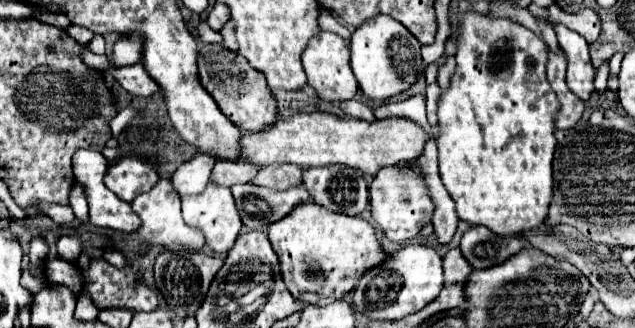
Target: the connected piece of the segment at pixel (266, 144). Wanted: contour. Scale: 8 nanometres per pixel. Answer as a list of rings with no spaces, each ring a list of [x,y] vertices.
[[[298,113],[288,119],[278,119],[268,129],[240,135],[240,163],[252,163],[256,167],[294,163],[302,169],[320,165],[348,165],[362,173],[374,175],[378,169],[398,165],[400,161],[414,159],[426,143],[426,133],[408,119],[384,119],[384,121],[360,121],[350,117],[336,117],[330,113]]]

